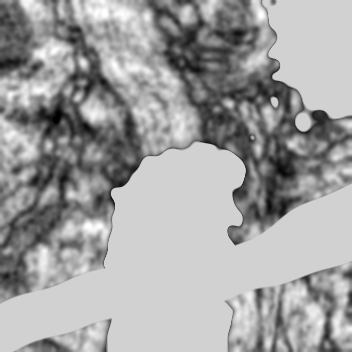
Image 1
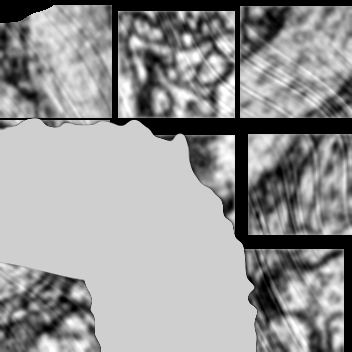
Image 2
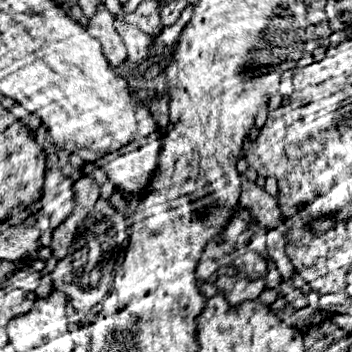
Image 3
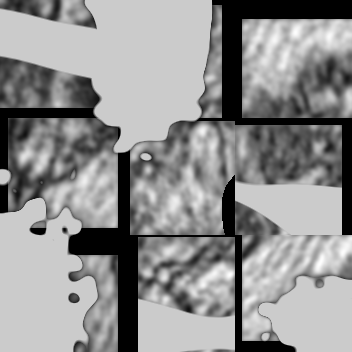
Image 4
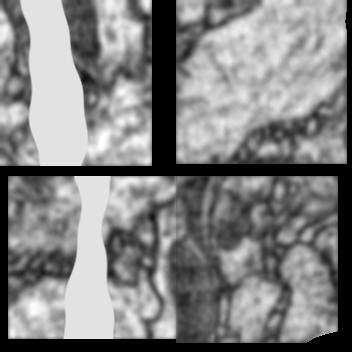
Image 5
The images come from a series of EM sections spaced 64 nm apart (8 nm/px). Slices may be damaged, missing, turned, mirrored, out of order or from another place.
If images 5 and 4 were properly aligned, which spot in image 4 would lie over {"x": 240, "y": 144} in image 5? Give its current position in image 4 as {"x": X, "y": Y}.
{"x": 294, "y": 89}

